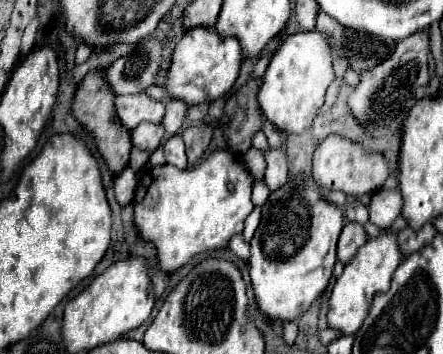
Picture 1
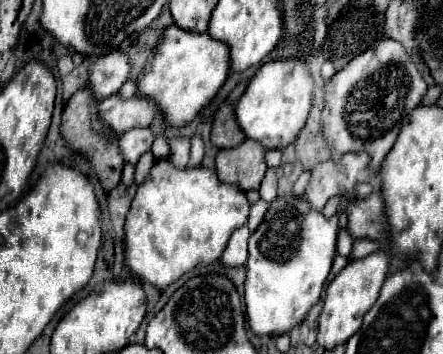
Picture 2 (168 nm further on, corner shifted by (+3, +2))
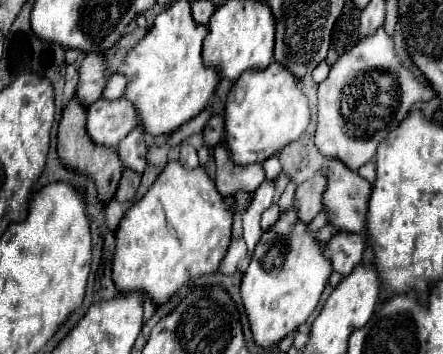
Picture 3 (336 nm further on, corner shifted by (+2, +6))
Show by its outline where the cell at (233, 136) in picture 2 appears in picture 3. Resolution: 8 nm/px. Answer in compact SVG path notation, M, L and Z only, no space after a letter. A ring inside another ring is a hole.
M217 113L207 121L207 125L203 129L203 139L211 147L225 141L225 117L223 117L223 113Z

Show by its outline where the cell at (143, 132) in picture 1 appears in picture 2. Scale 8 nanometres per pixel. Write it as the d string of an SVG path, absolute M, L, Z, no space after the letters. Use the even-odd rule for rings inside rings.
M130 129L120 137L120 151L124 155L124 161L136 165L140 155L146 153L152 147L154 135L150 129Z

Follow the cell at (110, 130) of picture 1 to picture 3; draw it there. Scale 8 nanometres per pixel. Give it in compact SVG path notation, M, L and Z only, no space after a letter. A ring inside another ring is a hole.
M71 99L63 111L63 117L61 117L61 123L59 123L59 143L57 143L57 151L59 151L59 157L61 161L71 167L71 169L77 169L89 177L93 177L95 185L97 185L97 195L101 201L111 201L115 197L115 191L117 191L117 185L119 185L119 179L121 179L121 171L123 171L123 163L119 161L119 155L117 151L113 151L111 147L105 147L105 145L97 145L91 141L91 137L87 135L87 129L85 129L85 121L87 121L87 111L85 107L77 101L77 99Z

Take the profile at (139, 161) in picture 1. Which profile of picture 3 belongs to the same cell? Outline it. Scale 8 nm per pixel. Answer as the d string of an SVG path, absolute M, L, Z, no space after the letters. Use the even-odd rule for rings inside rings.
M125 169L115 197L119 201L131 201L133 195L135 195L135 191L137 191L137 187L139 187L139 183L141 183L141 175L135 175L131 169Z

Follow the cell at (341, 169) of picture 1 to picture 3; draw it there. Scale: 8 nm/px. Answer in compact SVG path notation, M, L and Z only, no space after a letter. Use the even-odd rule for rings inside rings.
M321 171L315 173L311 181L297 187L295 207L297 207L297 215L303 223L313 221L313 217L321 211L325 189L327 189L327 177Z

